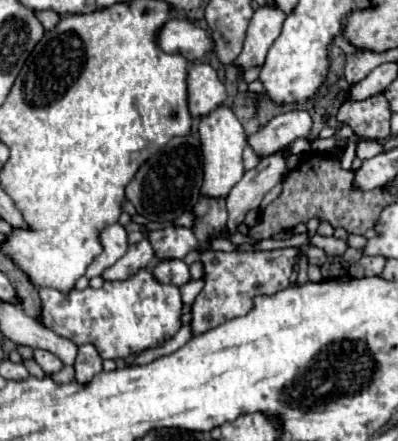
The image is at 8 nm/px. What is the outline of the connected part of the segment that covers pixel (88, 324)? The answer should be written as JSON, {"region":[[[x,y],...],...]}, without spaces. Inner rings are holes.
{"region":[[[137,270],[127,280],[107,280],[99,290],[85,288],[85,290],[69,290],[61,292],[55,288],[39,288],[41,298],[41,310],[37,314],[37,322],[47,326],[49,330],[55,330],[55,334],[65,336],[73,340],[75,344],[93,344],[101,358],[129,358],[133,354],[139,354],[147,348],[155,348],[163,344],[167,338],[171,338],[181,328],[181,294],[175,284],[163,284],[159,282],[151,270]]]}

